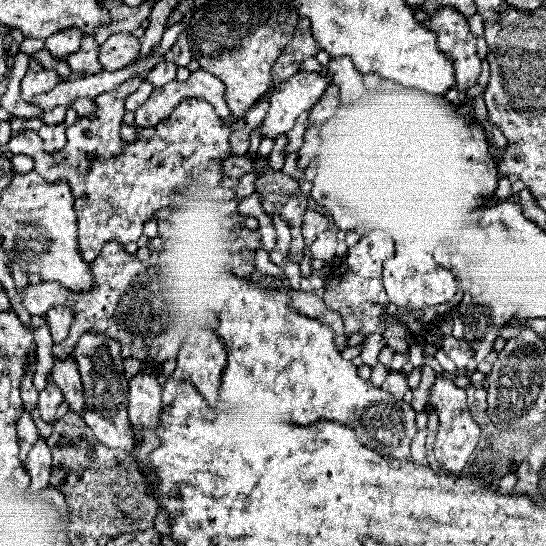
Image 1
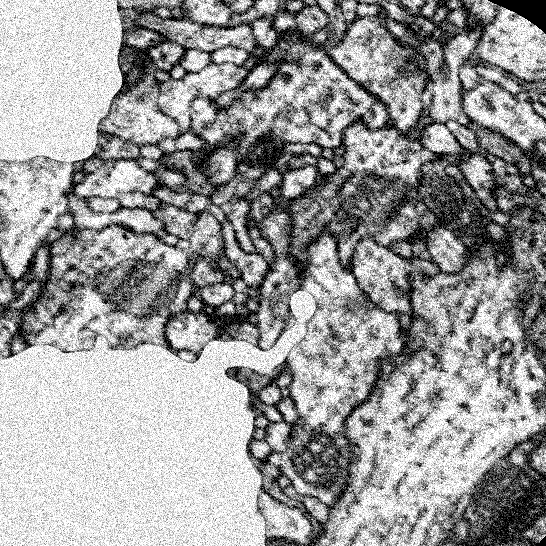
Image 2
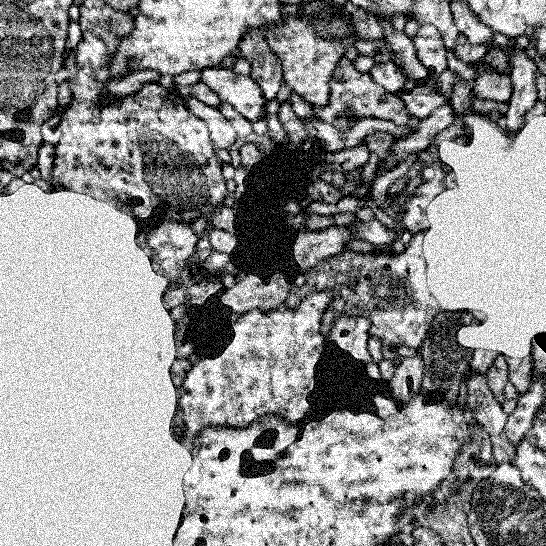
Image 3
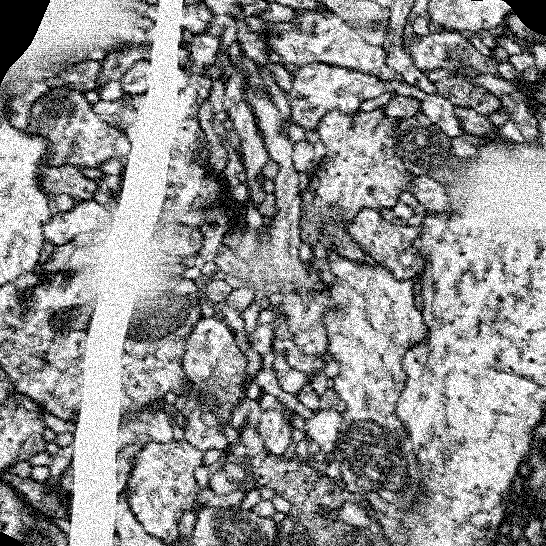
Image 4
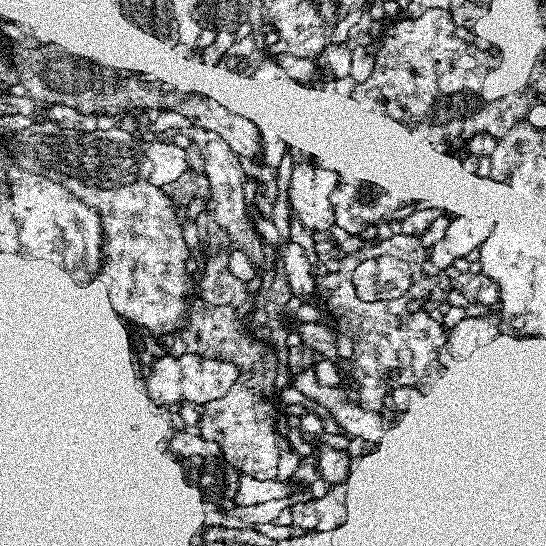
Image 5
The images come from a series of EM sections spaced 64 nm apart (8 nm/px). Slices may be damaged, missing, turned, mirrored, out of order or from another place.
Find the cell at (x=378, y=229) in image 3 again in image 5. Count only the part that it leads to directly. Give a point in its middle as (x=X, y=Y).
(x=310, y=425)

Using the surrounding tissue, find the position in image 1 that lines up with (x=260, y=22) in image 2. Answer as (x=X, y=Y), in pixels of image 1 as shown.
(x=90, y=100)

